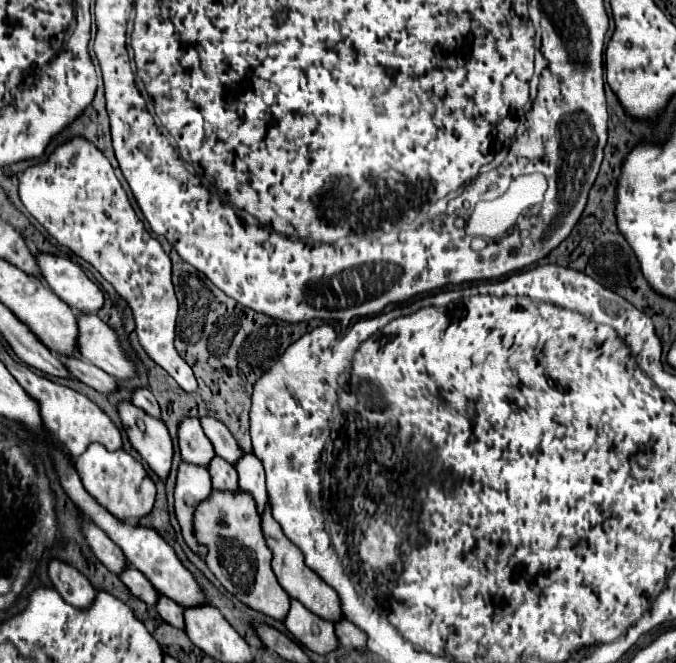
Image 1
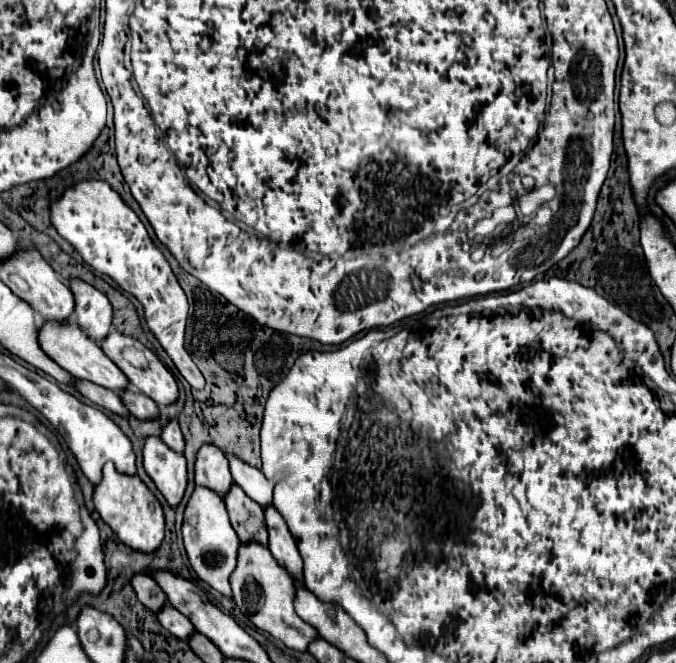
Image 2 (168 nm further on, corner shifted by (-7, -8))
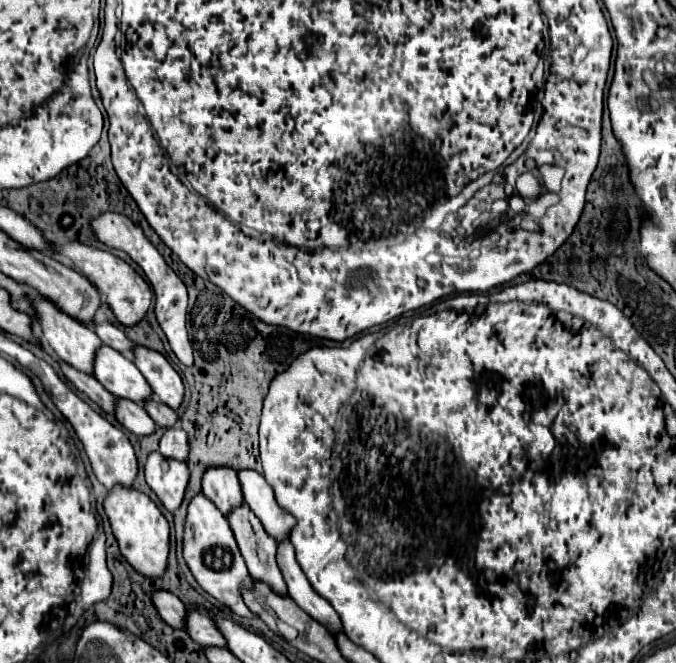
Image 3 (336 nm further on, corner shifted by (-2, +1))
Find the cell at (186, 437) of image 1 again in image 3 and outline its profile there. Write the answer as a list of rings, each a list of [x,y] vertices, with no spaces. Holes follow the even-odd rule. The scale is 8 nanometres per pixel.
[[[208,469],[208,473],[204,473],[202,493],[224,513],[224,517],[244,503],[238,475],[232,469]]]

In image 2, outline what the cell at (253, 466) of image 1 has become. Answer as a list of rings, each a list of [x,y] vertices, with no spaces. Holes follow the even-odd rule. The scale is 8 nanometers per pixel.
[[[273,504],[265,506],[263,512],[265,512],[267,532],[269,532],[271,554],[277,558],[277,562],[281,562],[281,566],[285,566],[289,570],[289,574],[293,578],[301,578],[303,562],[301,562],[301,556],[297,552],[297,544],[293,542],[293,536],[289,534],[289,528],[285,526],[285,520],[273,508]]]

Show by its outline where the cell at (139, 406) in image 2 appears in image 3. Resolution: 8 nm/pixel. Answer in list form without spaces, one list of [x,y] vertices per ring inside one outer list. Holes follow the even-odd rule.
[[[150,401],[148,405],[144,405],[148,415],[154,417],[154,421],[162,427],[162,429],[170,429],[174,425],[178,425],[178,415],[176,411],[172,411],[168,405],[162,405],[162,403],[156,403],[156,401]]]

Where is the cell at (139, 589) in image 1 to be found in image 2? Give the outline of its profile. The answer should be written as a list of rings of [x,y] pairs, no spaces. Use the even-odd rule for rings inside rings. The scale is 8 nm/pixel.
[[[163,606],[159,612],[155,612],[157,614],[157,620],[159,620],[159,624],[165,628],[165,630],[169,630],[173,636],[177,636],[177,638],[185,638],[187,640],[187,636],[189,634],[193,634],[193,624],[189,622],[189,618],[185,618],[181,612],[177,612],[173,606]]]

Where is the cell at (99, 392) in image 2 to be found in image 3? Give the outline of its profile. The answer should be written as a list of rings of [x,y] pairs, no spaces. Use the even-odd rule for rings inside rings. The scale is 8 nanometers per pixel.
[[[124,399],[116,401],[116,419],[130,433],[134,433],[138,437],[152,435],[158,429],[158,425],[152,421],[152,417],[148,415],[148,411],[142,405],[136,405],[136,403],[124,401]]]

